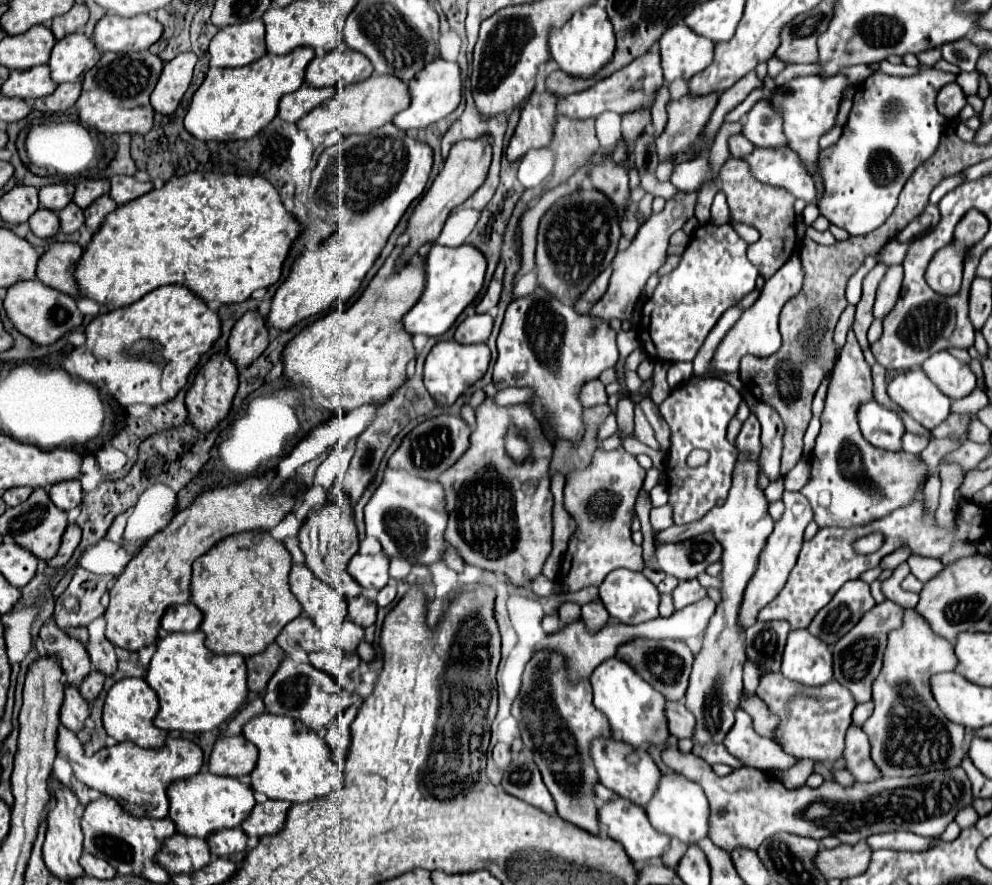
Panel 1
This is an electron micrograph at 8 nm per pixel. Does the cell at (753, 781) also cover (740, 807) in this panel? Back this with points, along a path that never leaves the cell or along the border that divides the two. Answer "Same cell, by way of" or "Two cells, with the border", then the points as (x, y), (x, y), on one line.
Same cell, by way of (753, 795)

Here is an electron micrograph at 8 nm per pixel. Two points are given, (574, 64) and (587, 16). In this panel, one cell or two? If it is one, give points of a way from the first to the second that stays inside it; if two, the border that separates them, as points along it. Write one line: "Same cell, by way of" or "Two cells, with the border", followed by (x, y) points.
Same cell, by way of (583, 50)

